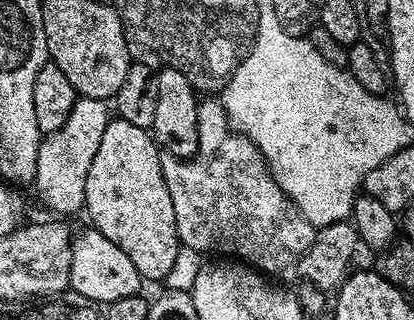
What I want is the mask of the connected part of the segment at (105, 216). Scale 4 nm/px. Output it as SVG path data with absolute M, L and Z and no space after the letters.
M119 118L109 119L106 131L102 133L102 142L98 145L98 154L94 154L94 162L90 162L90 174L86 174L84 208L92 219L91 227L110 238L118 250L125 252L126 258L134 262L134 270L138 270L145 281L164 282L182 245L174 222L174 202L170 202L170 190L166 190L166 182L162 178L161 155L161 149L149 129L133 126Z

